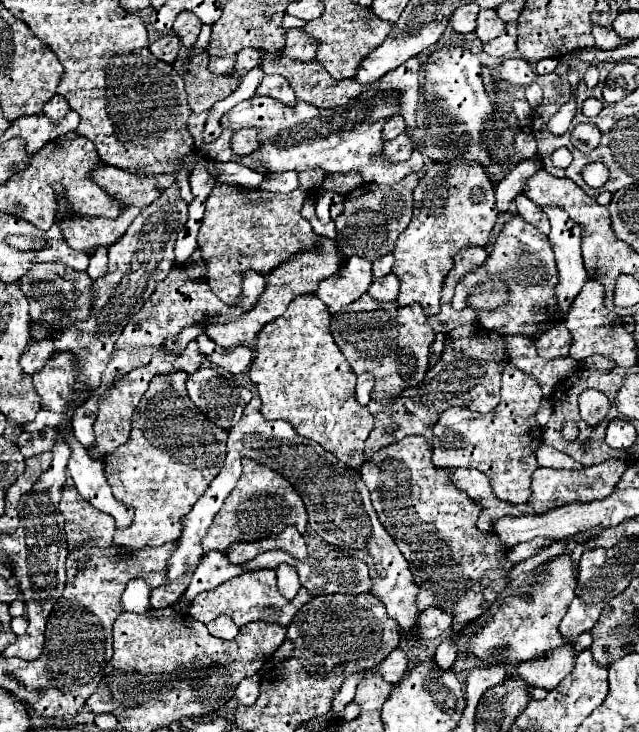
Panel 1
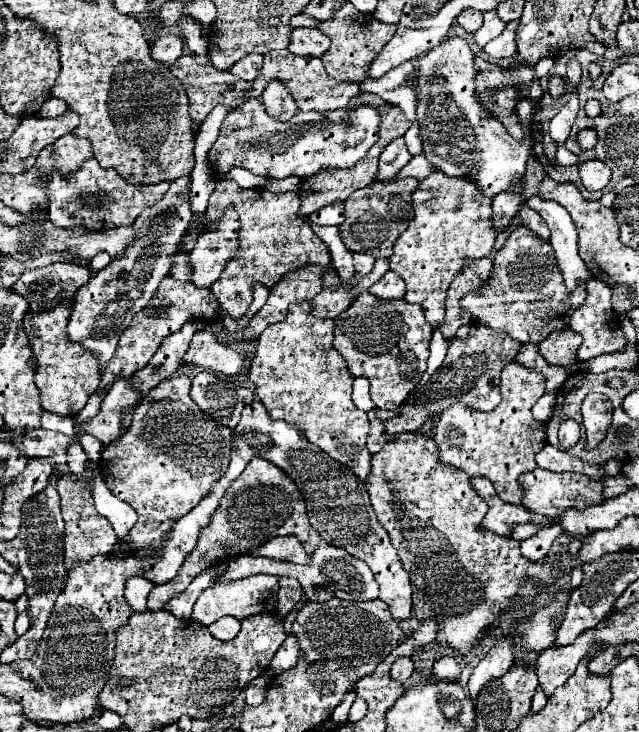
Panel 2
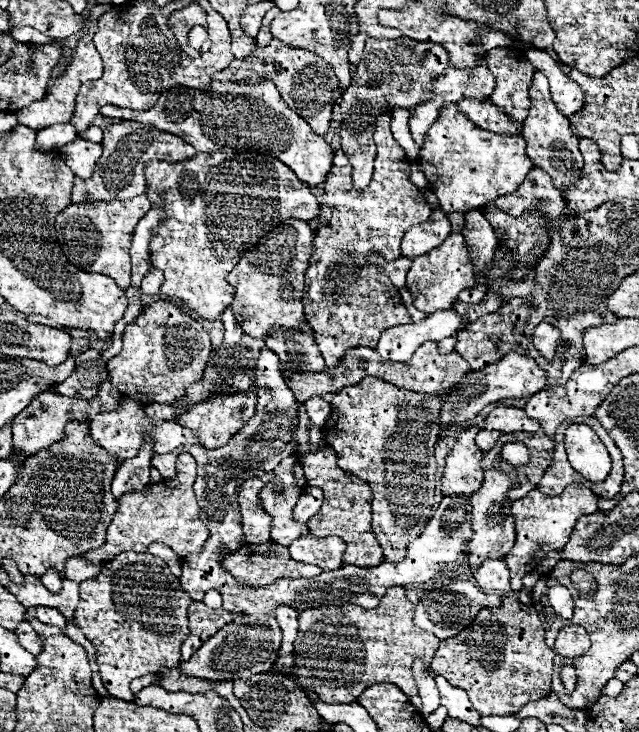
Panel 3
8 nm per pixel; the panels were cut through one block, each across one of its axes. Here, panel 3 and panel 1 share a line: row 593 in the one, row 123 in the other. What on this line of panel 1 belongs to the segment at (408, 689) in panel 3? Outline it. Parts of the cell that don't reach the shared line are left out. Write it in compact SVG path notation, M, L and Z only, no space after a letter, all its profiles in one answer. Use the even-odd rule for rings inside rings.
M400 114L388 118L386 126L384 126L384 140L392 140L396 138L398 134L402 134L406 130L406 124L404 124L404 118Z

